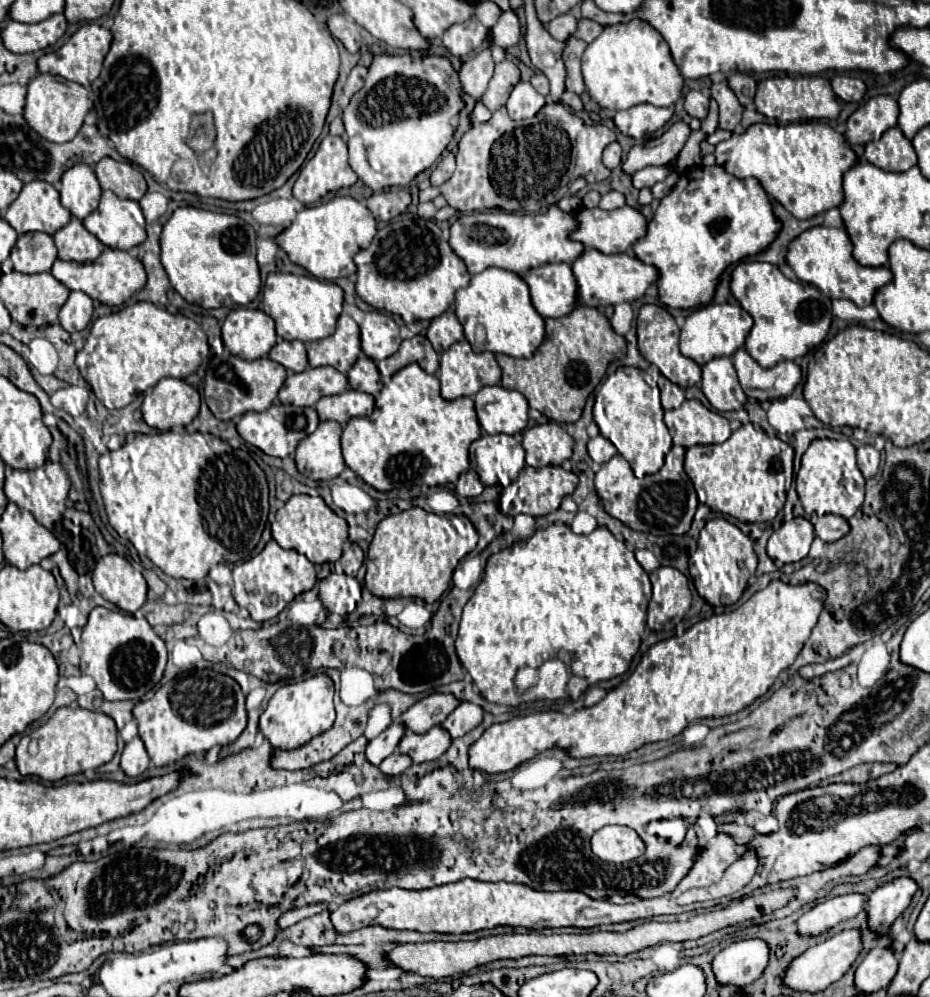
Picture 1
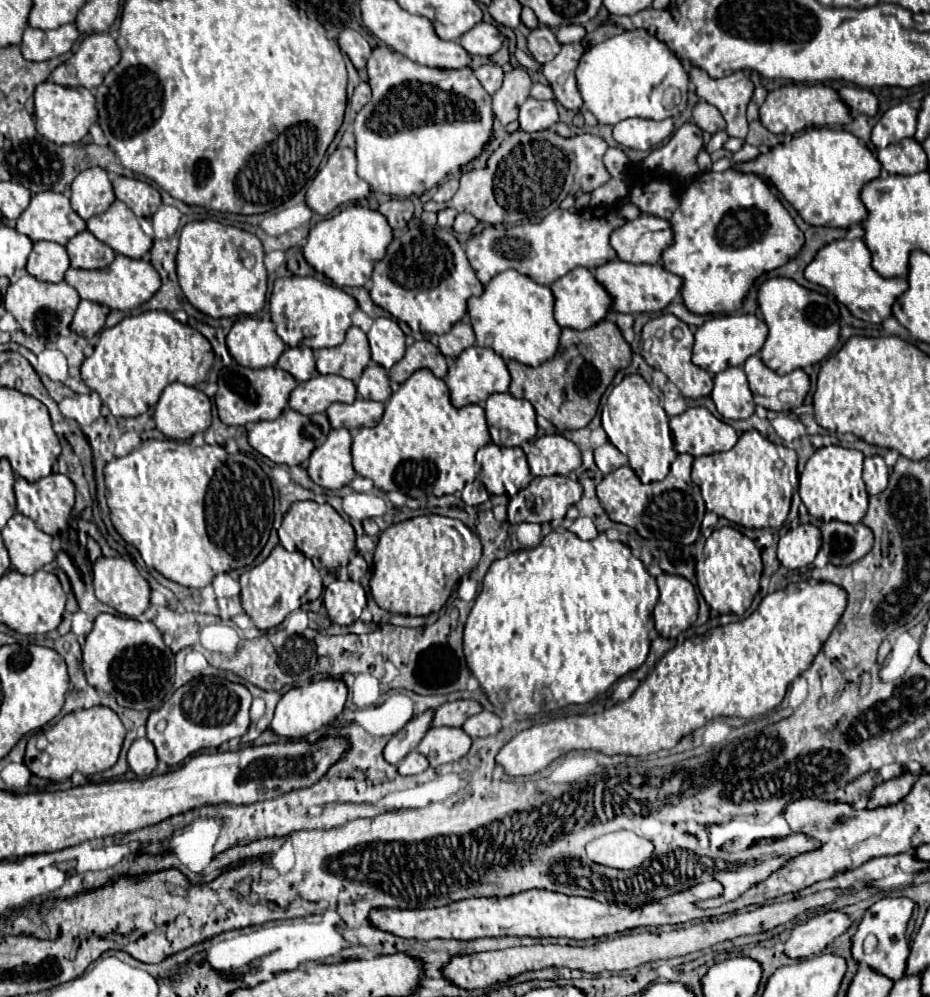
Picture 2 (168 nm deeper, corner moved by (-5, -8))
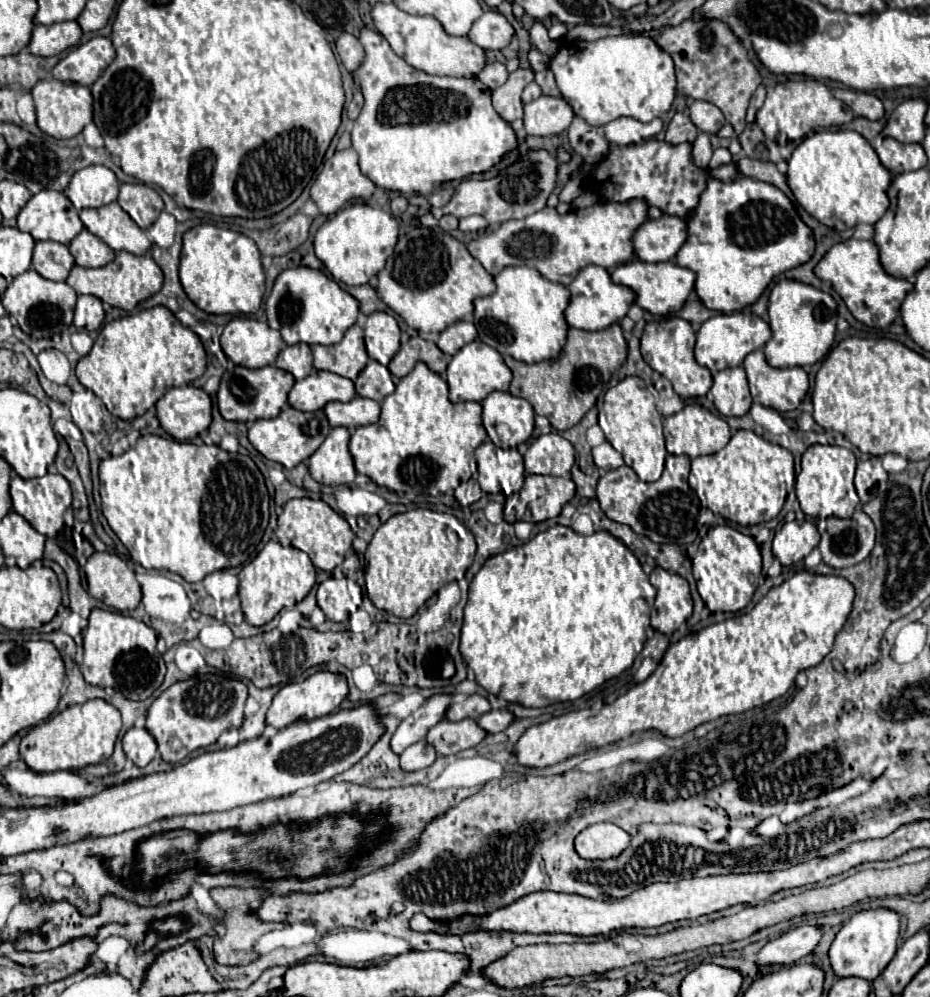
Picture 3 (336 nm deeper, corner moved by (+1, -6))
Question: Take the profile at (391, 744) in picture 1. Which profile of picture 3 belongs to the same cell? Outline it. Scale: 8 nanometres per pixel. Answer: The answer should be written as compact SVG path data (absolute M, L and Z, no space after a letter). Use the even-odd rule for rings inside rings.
M448 693L432 695L420 709L416 709L410 717L406 717L400 723L400 727L392 737L392 749L396 753L402 753L408 745L422 741L426 733L446 717L450 701L452 701L452 695Z

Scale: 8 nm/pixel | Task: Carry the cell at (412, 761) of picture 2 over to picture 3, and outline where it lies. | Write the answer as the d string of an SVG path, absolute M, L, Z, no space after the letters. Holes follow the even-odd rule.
M418 741L410 747L406 747L406 751L400 755L400 767L404 771L418 771L418 769L432 765L436 761L436 757L438 757L438 753L430 743Z

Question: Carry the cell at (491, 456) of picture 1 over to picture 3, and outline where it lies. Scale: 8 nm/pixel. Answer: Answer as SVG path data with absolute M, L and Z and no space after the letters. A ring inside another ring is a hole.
M486 441L476 449L474 457L478 463L478 483L484 493L502 493L508 497L522 489L524 463L522 463L522 455L516 449L500 449L500 447L494 447L490 441Z

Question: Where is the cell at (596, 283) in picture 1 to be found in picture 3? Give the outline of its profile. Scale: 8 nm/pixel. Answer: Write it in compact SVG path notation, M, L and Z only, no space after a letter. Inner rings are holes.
M632 259L632 261L620 265L612 271L612 281L630 287L636 293L636 305L640 305L642 309L650 311L652 315L666 317L666 315L678 313L684 307L688 295L694 291L696 273L686 269L686 267L676 265L674 261L646 263L646 261L640 261L640 259L638 261Z

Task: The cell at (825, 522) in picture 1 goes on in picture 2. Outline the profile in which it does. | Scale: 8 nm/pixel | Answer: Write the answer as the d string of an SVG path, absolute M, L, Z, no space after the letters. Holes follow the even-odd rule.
M812 515L810 518L812 524L820 526L822 551L834 565L850 565L864 557L874 545L874 535L864 523L850 525L840 521L820 521Z

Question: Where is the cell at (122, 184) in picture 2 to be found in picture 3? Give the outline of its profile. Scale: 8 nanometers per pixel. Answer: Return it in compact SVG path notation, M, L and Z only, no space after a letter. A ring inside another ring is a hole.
M122 183L118 203L140 229L148 229L164 211L162 197L152 187L142 183Z

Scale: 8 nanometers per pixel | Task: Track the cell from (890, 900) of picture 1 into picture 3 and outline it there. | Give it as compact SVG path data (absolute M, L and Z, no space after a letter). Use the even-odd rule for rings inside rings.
M874 909L874 911L860 911L856 913L834 937L830 945L830 963L832 971L838 979L842 977L860 977L866 981L874 981L884 967L890 963L890 959L896 953L898 947L898 915L890 909Z

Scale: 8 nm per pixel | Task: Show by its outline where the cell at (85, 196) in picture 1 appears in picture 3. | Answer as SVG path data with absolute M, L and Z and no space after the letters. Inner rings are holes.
M90 165L74 173L68 185L68 199L72 205L82 211L86 207L102 207L118 199L120 183L116 175L104 165Z

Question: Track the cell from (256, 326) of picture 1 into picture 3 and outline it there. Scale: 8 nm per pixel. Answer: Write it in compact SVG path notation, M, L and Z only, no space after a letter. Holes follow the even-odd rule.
M236 317L224 327L220 345L226 357L236 365L258 369L276 361L276 355L284 347L284 341L278 331L268 327L268 323Z

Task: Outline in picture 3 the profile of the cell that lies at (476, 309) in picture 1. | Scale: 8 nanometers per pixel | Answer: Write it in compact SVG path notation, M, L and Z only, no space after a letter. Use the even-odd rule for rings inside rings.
M506 267L494 277L496 293L474 301L474 323L478 327L478 339L502 355L512 355L524 363L538 363L554 359L566 343L568 323L564 311L570 303L570 291L562 283L544 279L538 269L532 267Z

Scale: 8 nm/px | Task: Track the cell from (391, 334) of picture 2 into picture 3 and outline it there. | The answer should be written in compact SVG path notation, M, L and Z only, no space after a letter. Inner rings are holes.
M376 311L368 315L364 333L366 333L368 355L378 363L388 365L400 347L400 327L396 319L388 313Z

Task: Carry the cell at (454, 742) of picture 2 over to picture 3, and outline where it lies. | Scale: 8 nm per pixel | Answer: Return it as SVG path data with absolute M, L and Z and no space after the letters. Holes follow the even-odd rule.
M462 719L462 721L440 721L436 727L432 727L426 735L426 741L438 749L440 755L456 755L462 749L476 747L488 733L474 721L474 719Z

